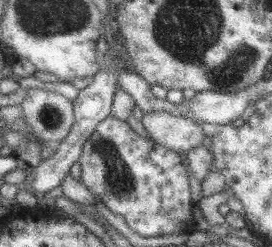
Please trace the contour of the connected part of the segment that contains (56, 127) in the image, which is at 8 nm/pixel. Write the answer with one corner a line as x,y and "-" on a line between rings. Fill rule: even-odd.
42,86
28,90
28,93
22,105
34,137
45,143
62,143
77,121
73,101

